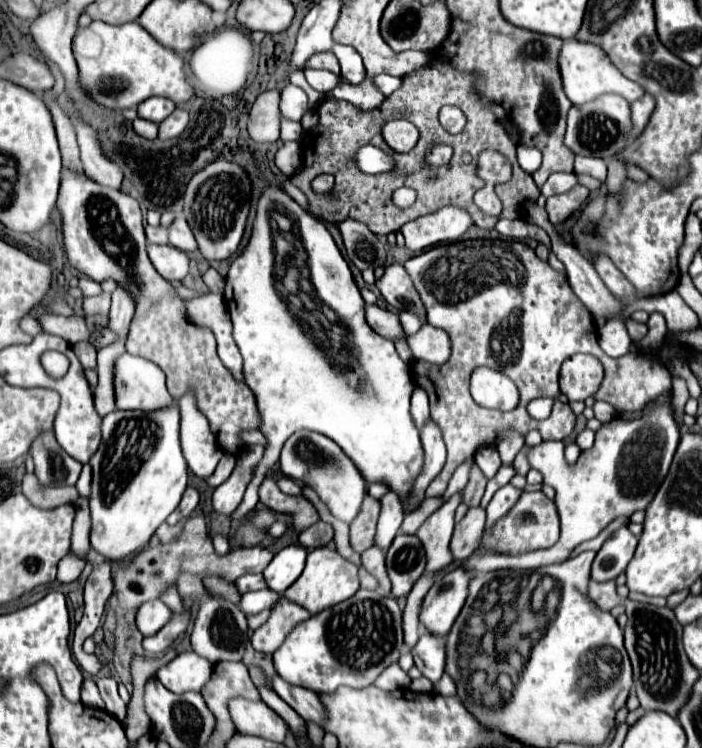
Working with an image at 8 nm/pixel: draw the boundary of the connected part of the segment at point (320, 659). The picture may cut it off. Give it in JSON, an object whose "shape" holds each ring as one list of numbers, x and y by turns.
{"shape":[[360,589,350,599,298,623,274,651,274,669,290,685,334,693,338,687,368,687,392,663,404,645,402,611,392,595]]}

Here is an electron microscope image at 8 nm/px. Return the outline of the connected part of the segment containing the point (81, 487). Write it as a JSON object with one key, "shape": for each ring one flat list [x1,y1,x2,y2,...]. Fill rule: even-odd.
{"shape":[[85,464,82,467,82,475,80,475,78,483,76,483,76,489,78,489,80,496,89,498,91,493,91,481,92,469,89,464]]}

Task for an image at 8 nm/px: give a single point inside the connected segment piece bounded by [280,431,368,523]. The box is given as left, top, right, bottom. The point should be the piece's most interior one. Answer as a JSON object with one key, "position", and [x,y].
{"position":[309,457]}

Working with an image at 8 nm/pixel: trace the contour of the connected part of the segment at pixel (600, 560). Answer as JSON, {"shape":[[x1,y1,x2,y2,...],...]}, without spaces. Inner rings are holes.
{"shape":[[628,527,618,529,596,553,596,559,592,563,592,579,594,581,616,579,630,563,636,545,638,539,628,531]]}

